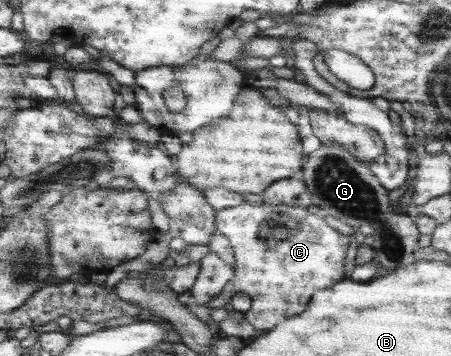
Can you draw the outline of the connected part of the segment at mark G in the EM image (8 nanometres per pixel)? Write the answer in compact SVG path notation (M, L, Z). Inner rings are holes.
M321 143L318 149L303 155L307 155L307 157L302 163L303 169L301 171L303 171L303 175L299 175L299 177L301 177L305 189L309 192L311 208L316 215L335 217L335 219L339 219L339 221L351 227L358 227L366 223L373 226L373 241L370 246L372 259L377 262L380 273L389 273L395 268L413 261L412 253L418 247L420 233L411 217L402 211L398 211L396 205L389 201L389 197L387 197L388 191L382 185L379 185L376 177L369 171L368 167L365 167L363 163L359 163L353 155L349 155L341 147L337 147L337 145L333 147L333 145L327 145L327 143Z

